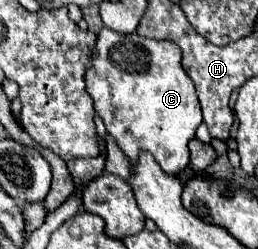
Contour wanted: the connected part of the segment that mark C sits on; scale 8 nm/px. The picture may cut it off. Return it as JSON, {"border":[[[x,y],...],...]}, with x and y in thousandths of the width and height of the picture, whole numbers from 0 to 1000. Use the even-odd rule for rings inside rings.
{"border":[[[395,116],[380,133],[380,213],[357,237],[357,269],[333,301],[333,357],[364,406],[372,454],[395,470],[419,534],[457,566],[465,598],[496,639],[527,639],[527,614],[550,598],[581,606],[605,655],[659,703],[729,671],[736,606],[729,566],[760,542],[767,502],[783,494],[775,406],[744,317],[705,269],[705,205],[667,165],[605,165],[543,149],[535,133],[450,133],[442,116]]]}

